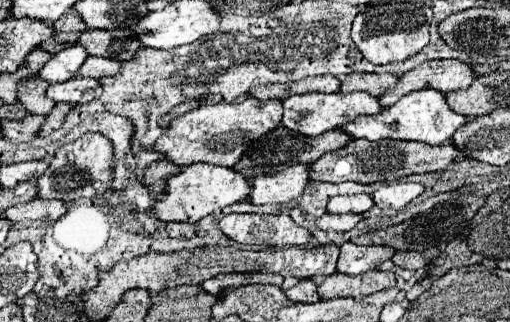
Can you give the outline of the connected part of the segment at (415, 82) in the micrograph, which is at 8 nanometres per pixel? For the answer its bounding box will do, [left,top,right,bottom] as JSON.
[379,59,475,107]

